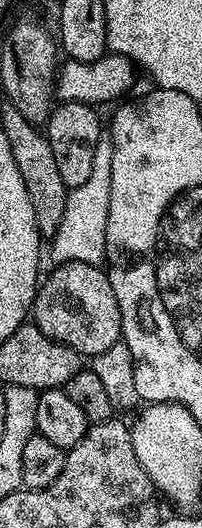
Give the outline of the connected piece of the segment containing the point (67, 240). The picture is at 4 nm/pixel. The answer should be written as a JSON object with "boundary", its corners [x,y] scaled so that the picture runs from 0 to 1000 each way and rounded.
{"boundary":[[[510,261],[480,271],[470,299],[450,314],[450,337],[411,352],[337,358],[322,373],[312,413],[292,436],[252,449],[233,477],[267,485],[267,494],[366,492],[416,500],[495,502],[520,492],[520,453],[530,451],[530,405],[550,383],[550,292],[559,269]]]}

